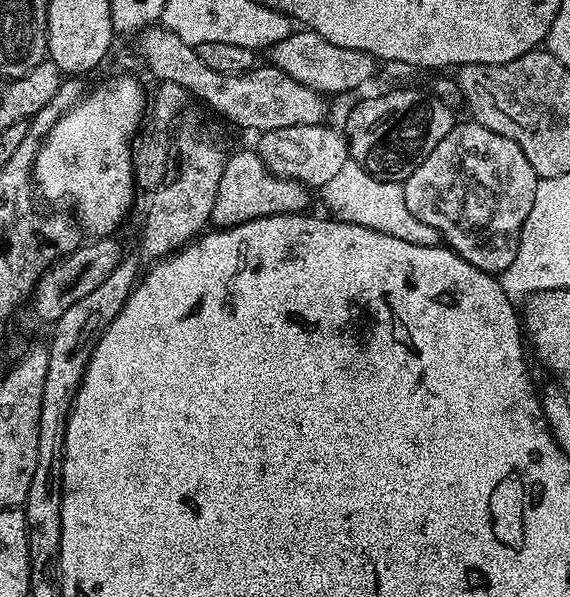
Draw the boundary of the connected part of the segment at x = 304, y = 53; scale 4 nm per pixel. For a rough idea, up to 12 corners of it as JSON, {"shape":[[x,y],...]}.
{"shape":[[293,29],[271,65],[319,94],[348,94],[378,60]]}

